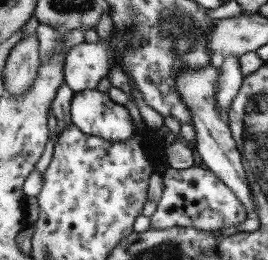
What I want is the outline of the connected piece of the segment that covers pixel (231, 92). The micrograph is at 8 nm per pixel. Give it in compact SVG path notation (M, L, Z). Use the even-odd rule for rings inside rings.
M225 56L219 66L219 74L215 78L215 94L213 94L219 117L227 119L229 105L238 92L242 79L238 57Z

